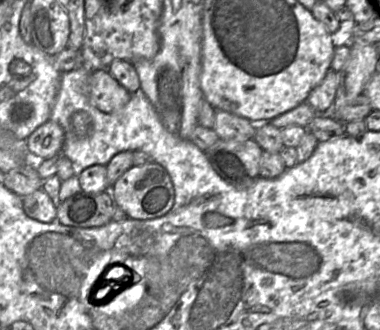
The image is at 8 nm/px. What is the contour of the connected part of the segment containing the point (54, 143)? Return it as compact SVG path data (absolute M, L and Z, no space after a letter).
M52 120L38 126L26 138L29 154L37 160L50 158L59 153L64 140L64 129Z

